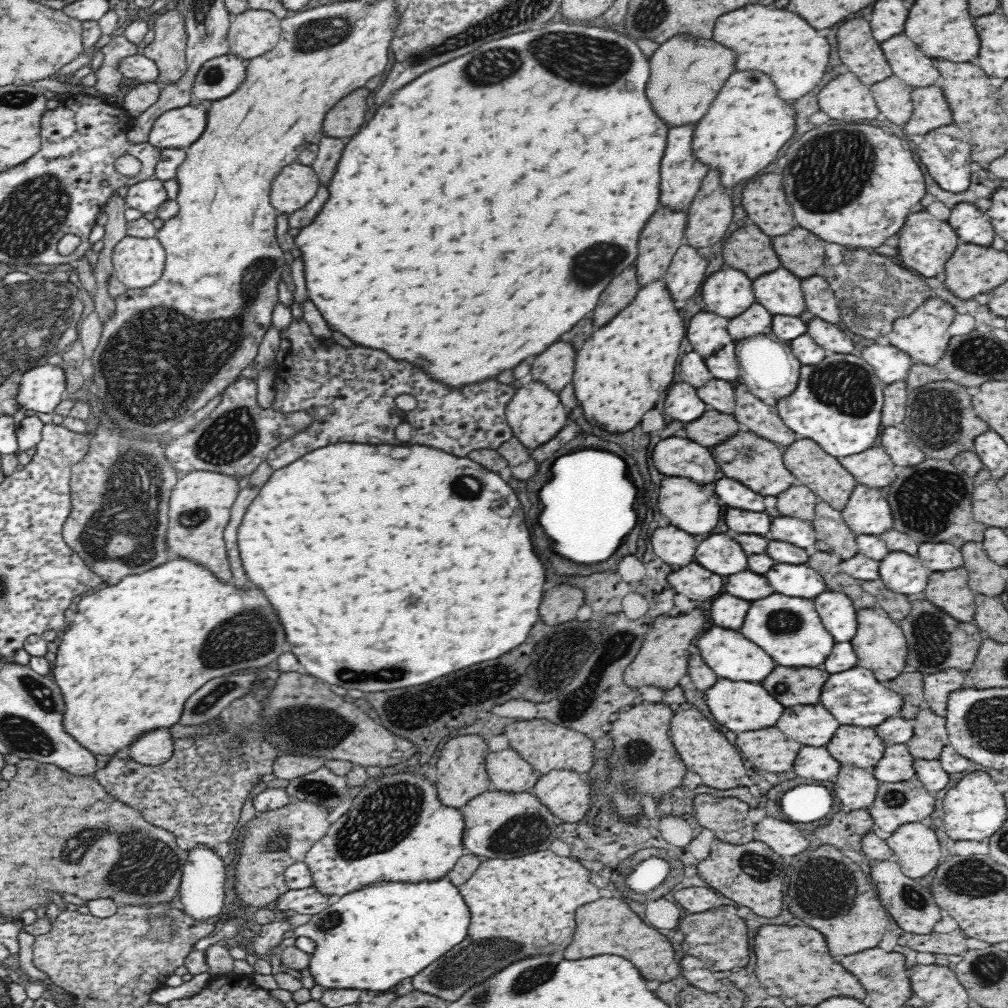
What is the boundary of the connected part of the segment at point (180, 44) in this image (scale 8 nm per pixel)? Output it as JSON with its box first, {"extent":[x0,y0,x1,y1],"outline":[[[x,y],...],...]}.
{"extent":[143,9,187,87],"outline":[[[172,9],[160,16],[158,15],[154,22],[155,39],[144,48],[143,56],[154,61],[158,67],[158,78],[155,82],[158,82],[161,87],[178,82],[187,71],[187,34],[184,22],[181,9]]]}

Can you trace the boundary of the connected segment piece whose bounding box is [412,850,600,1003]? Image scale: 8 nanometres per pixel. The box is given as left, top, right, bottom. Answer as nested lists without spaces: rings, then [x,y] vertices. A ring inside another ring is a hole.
[[[550,850],[528,854],[524,858],[508,858],[508,860],[491,858],[480,863],[468,882],[459,888],[460,895],[470,912],[470,926],[466,940],[412,977],[414,990],[442,998],[448,1003],[454,1002],[466,990],[470,990],[470,986],[476,986],[482,980],[494,976],[512,962],[524,960],[526,956],[530,958],[536,954],[554,954],[564,950],[572,943],[572,936],[576,932],[574,924],[576,908],[600,898],[600,890],[597,886],[592,886],[588,878],[590,878],[589,870],[581,863],[572,862],[572,858],[556,856]]]

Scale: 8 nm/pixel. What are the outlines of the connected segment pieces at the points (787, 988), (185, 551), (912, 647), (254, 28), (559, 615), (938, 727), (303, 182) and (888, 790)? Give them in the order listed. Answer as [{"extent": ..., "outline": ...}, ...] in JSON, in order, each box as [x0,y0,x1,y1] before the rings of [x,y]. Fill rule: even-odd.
[{"extent":[754,926,866,1006],"outline":[[[762,926],[754,938],[756,954],[756,976],[764,986],[778,986],[780,992],[788,998],[794,998],[798,1004],[816,1006],[832,996],[852,996],[864,998],[866,990],[860,982],[834,958],[824,942],[824,936],[808,926]]]},{"extent":[166,470,238,582],"outline":[[[198,470],[178,479],[168,500],[168,529],[166,549],[204,568],[208,568],[220,582],[232,580],[223,533],[229,524],[230,510],[238,496],[238,480],[232,476]]]},{"extent":[897,598,986,675],"outline":[[[926,598],[912,600],[910,614],[897,622],[897,625],[903,630],[907,640],[906,669],[919,671],[924,675],[947,669],[970,671],[980,643],[986,638],[985,632],[981,631],[973,621],[960,622]]]},{"extent":[227,8,280,60],"outline":[[[250,8],[233,16],[227,34],[231,54],[242,60],[264,56],[280,40],[280,22],[273,12]]]},{"extent":[540,586,584,626],"outline":[[[554,586],[548,590],[540,604],[540,618],[548,626],[558,626],[562,622],[574,620],[576,612],[584,604],[584,592],[572,586]]]},{"extent":[908,708,950,760],"outline":[[[924,708],[918,712],[914,720],[913,735],[908,742],[911,755],[924,760],[938,759],[942,748],[950,745],[946,730],[946,719]]]},{"extent":[271,166,318,214],"outline":[[[284,166],[272,181],[271,205],[280,213],[290,214],[304,208],[318,190],[318,176],[310,166]]]},{"extent":[867,774,935,833],"outline":[[[915,774],[912,778],[901,782],[881,782],[874,803],[867,810],[873,822],[878,824],[884,832],[892,833],[904,822],[920,822],[928,816],[933,816],[934,802],[935,798]]]}]

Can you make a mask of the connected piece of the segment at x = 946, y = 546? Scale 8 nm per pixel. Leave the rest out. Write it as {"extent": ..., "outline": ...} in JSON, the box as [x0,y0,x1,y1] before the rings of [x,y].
{"extent":[918,542,963,572],"outline":[[[949,542],[920,544],[918,556],[931,572],[944,572],[944,570],[960,568],[963,564],[961,550],[957,546],[952,546]]]}

